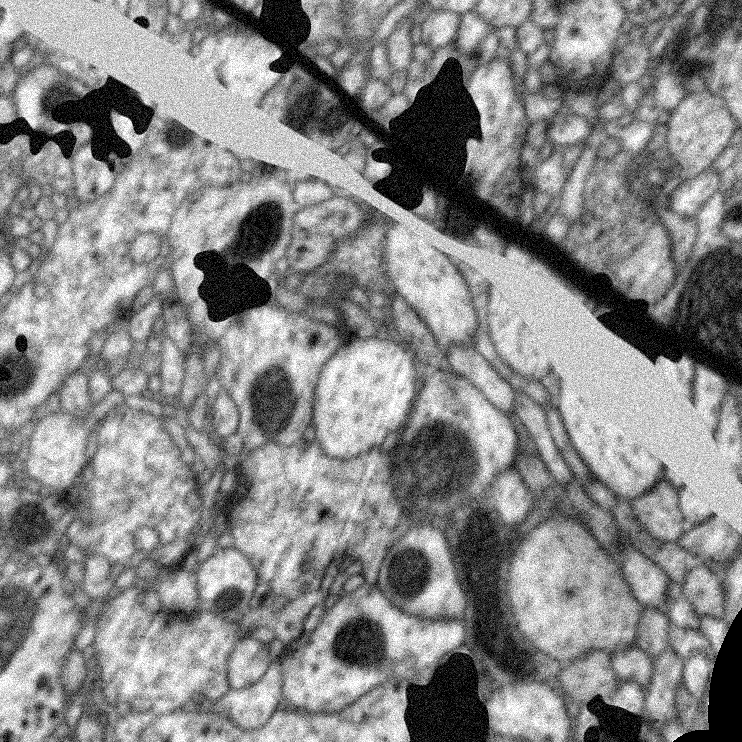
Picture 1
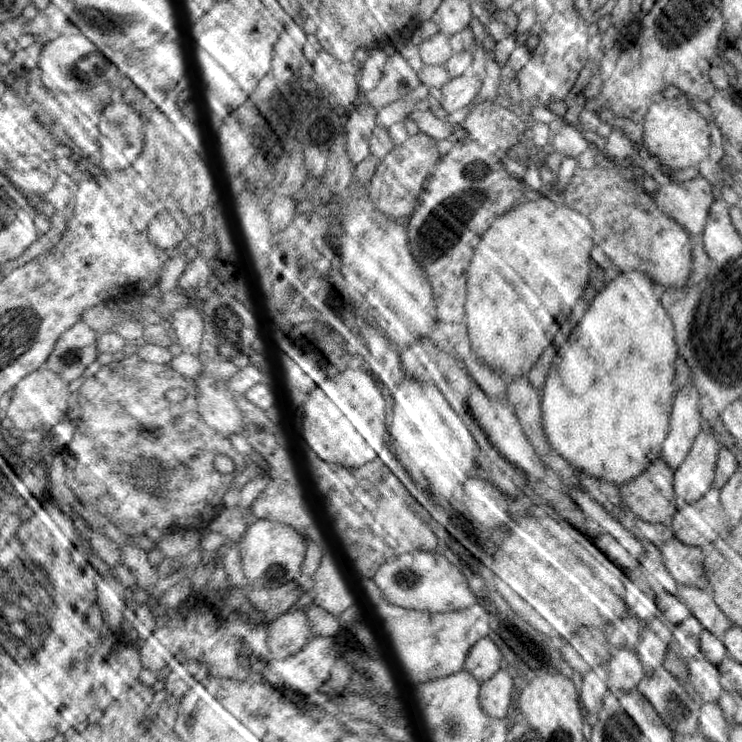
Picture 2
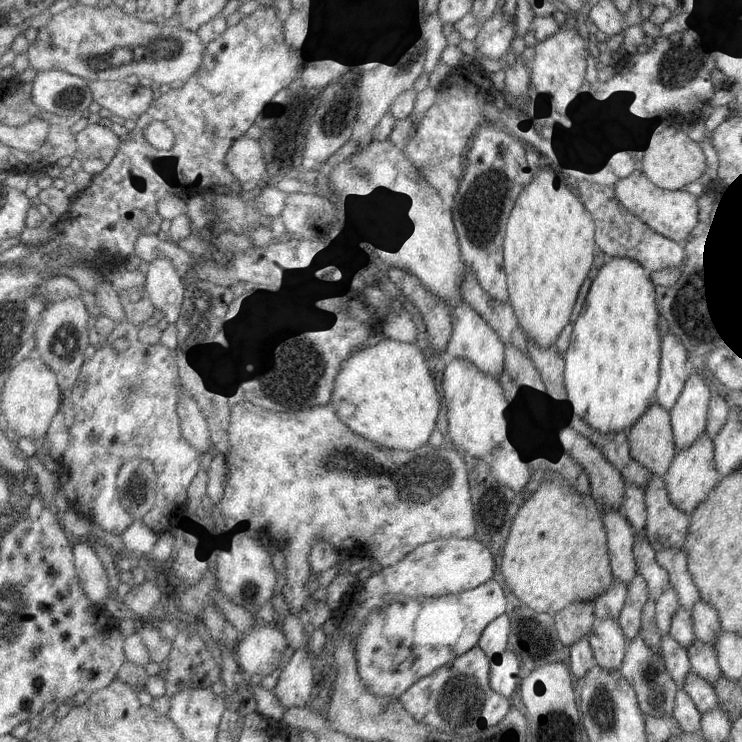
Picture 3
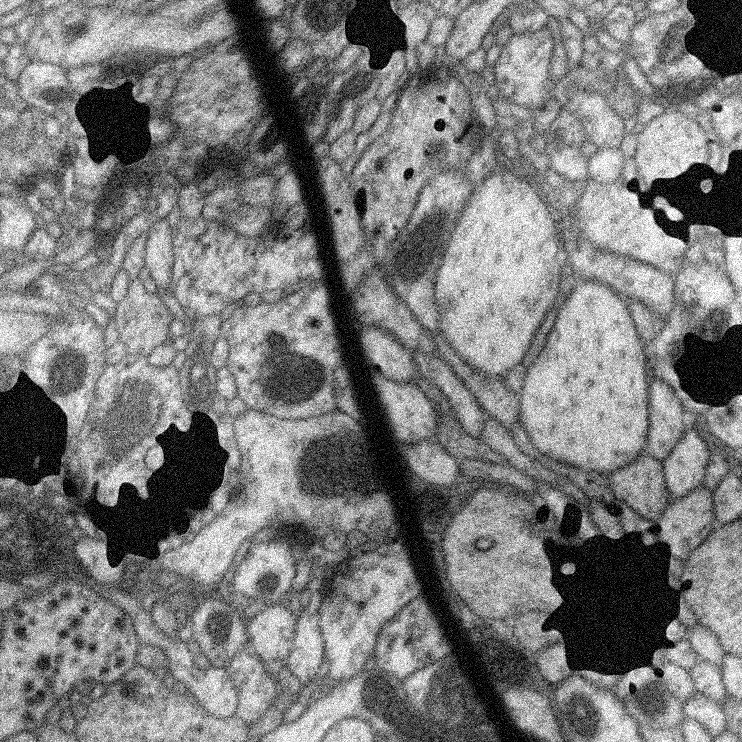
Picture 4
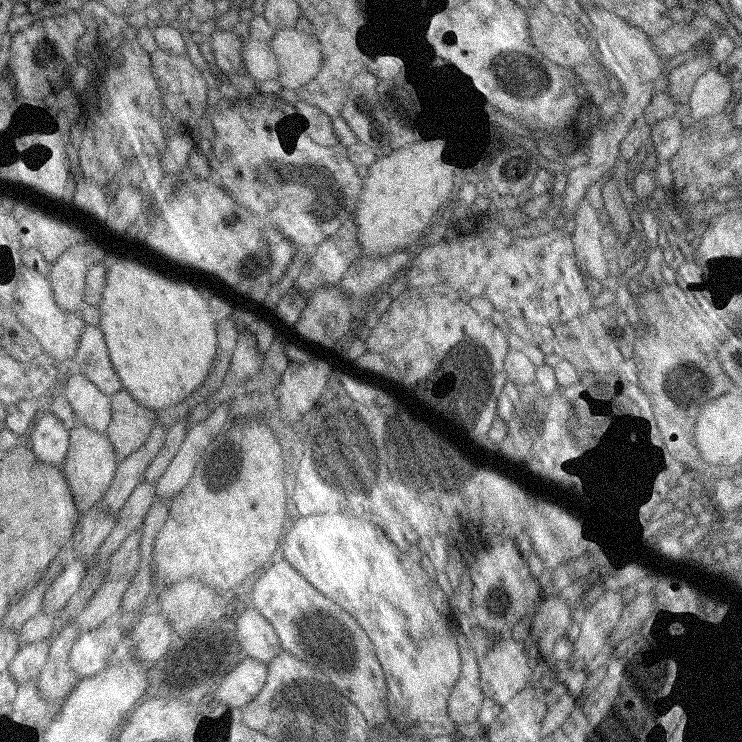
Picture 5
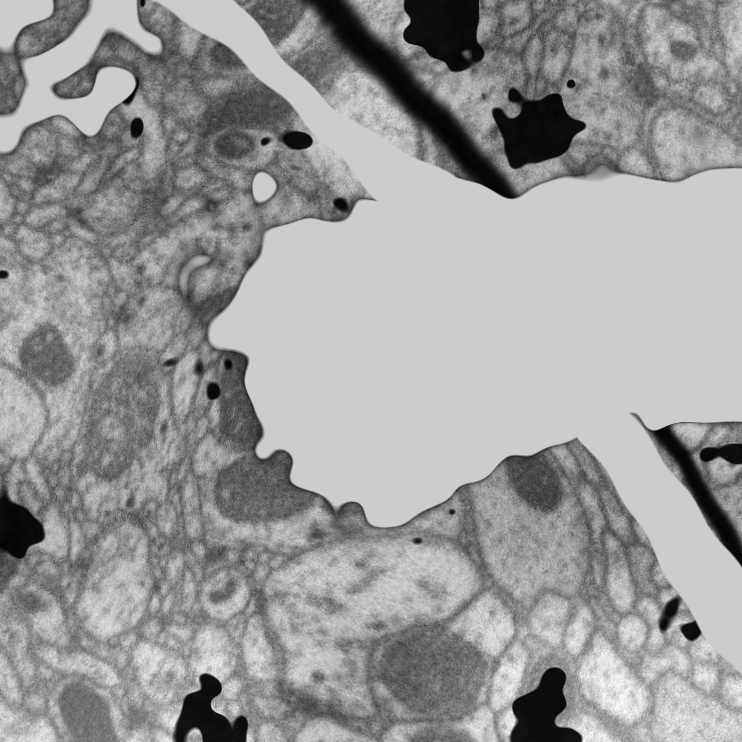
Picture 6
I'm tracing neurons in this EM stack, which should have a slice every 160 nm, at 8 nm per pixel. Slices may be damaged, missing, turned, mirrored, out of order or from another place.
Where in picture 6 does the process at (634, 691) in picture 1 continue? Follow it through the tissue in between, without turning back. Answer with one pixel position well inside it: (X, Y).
(630, 631)

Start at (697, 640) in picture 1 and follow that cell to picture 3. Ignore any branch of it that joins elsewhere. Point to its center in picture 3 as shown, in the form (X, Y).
(645, 559)

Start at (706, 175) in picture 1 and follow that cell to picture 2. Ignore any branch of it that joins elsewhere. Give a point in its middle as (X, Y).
(686, 202)

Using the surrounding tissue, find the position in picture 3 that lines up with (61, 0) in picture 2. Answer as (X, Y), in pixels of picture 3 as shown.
(47, 30)

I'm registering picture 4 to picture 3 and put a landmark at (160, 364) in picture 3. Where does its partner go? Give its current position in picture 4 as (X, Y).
(169, 385)

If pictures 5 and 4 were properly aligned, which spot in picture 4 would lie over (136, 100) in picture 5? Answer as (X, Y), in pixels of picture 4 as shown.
(573, 85)

